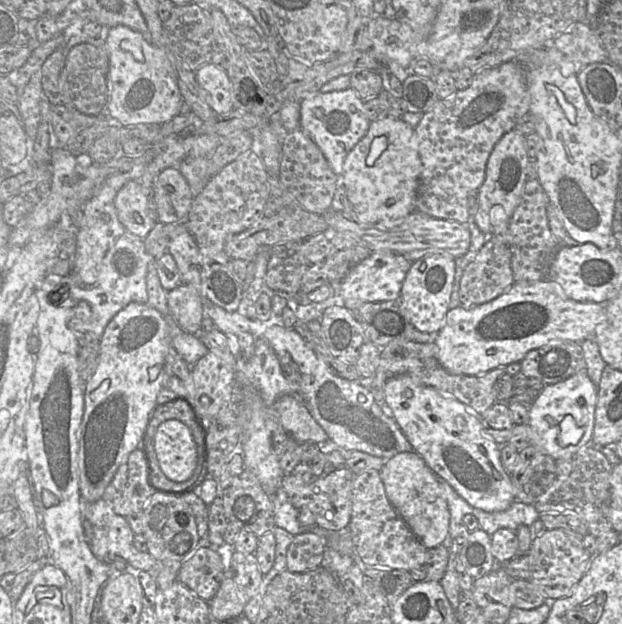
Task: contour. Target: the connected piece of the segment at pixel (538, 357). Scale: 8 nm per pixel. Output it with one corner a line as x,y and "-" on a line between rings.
566,340
529,351
520,362
521,372
527,378
537,378
544,386
566,380
586,370
580,343

